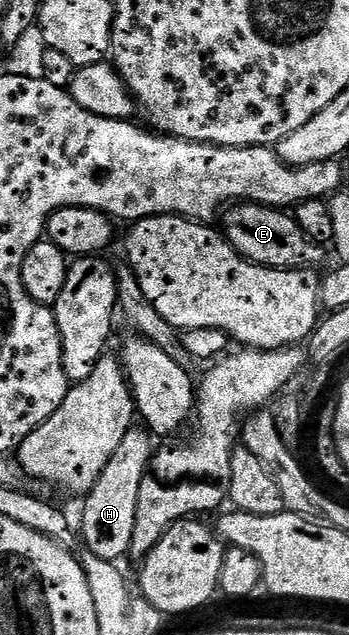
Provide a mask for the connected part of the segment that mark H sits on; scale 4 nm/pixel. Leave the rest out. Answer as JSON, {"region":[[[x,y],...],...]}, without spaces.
{"region":[[[132,427],[110,456],[105,470],[84,499],[79,532],[82,540],[85,540],[88,552],[97,554],[102,560],[117,562],[130,553],[141,482],[155,453],[155,445],[153,446],[151,440],[153,441],[152,435],[146,429]]]}

